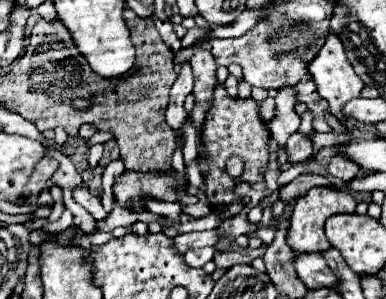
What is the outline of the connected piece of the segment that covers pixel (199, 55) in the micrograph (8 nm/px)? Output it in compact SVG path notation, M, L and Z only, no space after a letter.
M198 40L196 44L192 44L192 58L190 64L194 68L194 96L196 96L196 106L190 112L190 118L196 126L196 130L200 130L202 126L202 118L206 114L206 110L210 108L210 96L214 86L218 84L216 80L216 62L214 56L204 48L206 40Z

